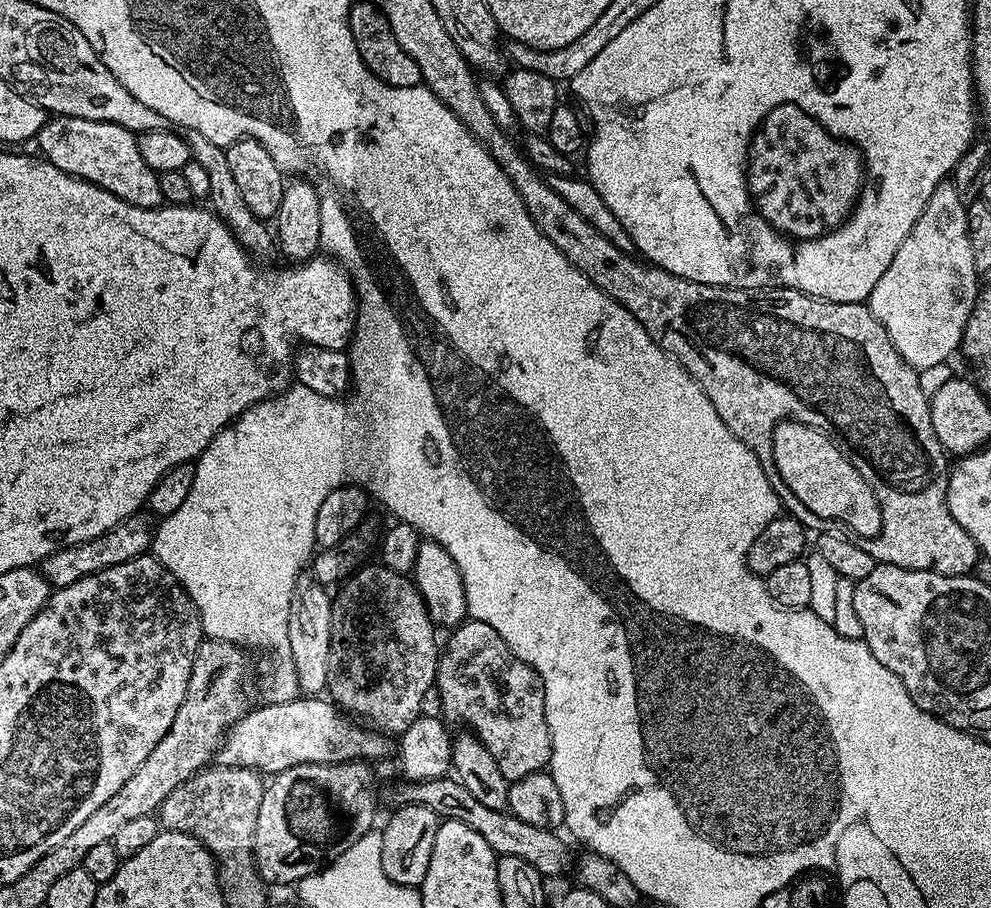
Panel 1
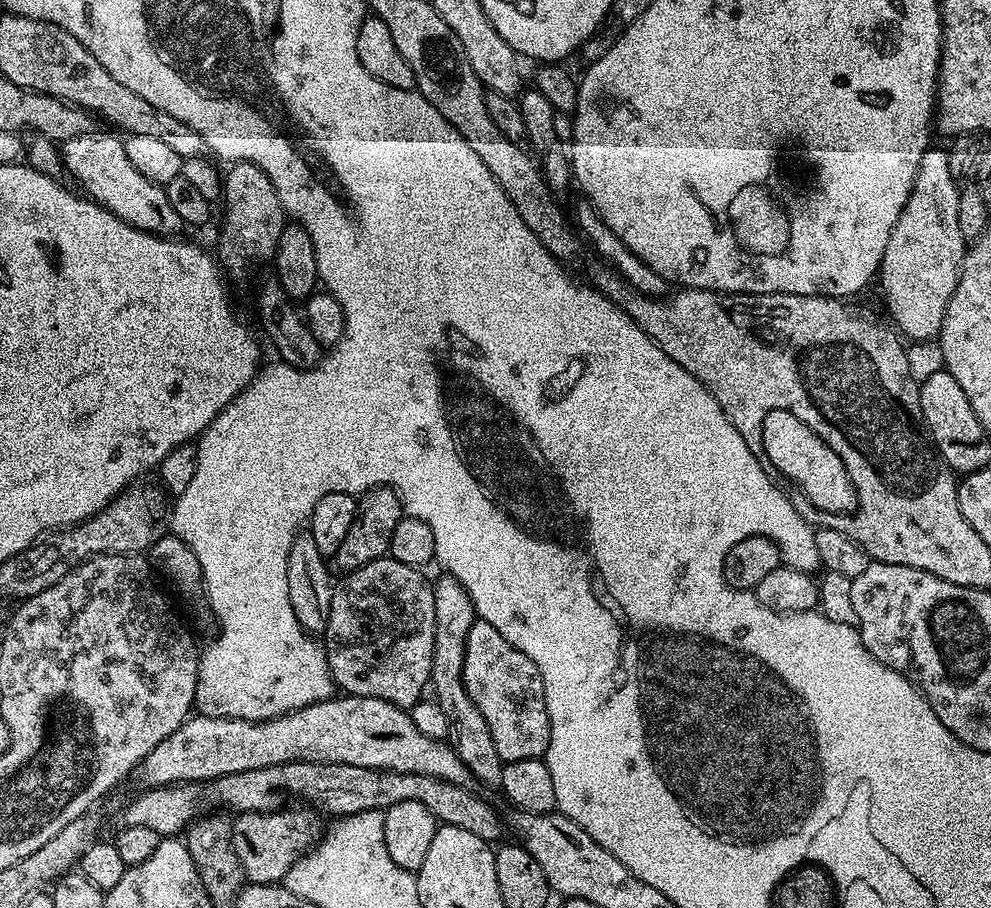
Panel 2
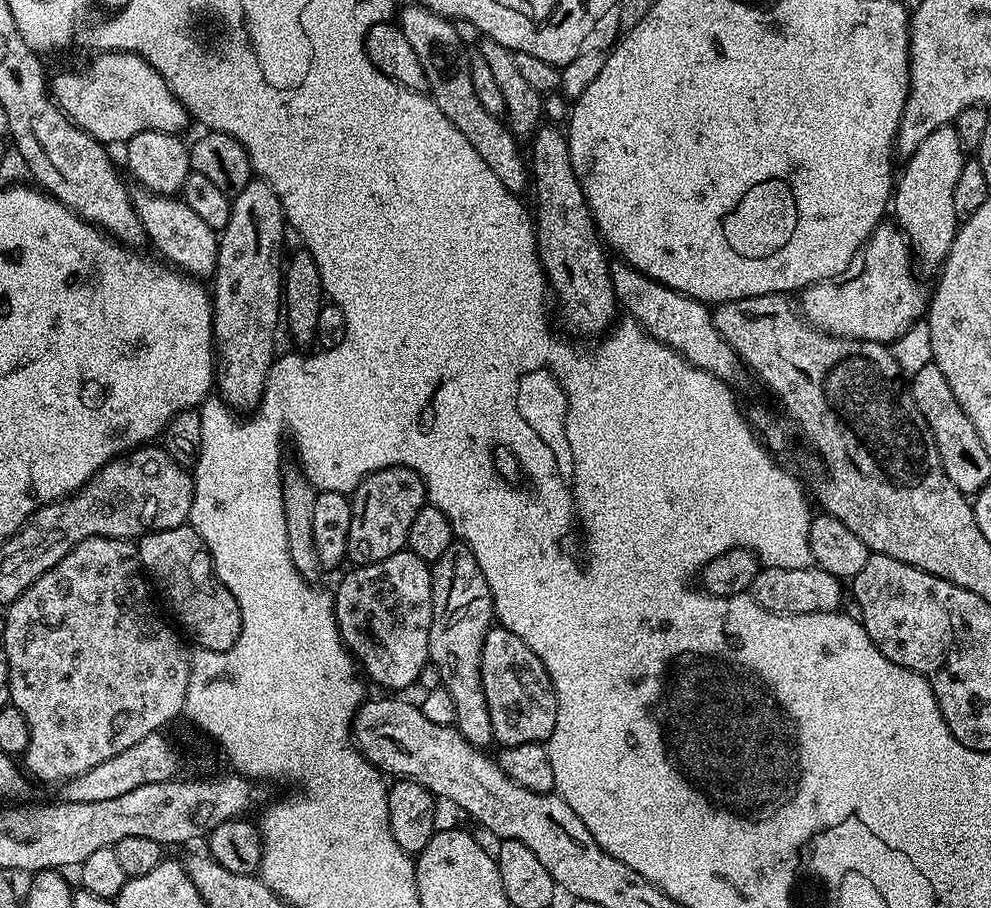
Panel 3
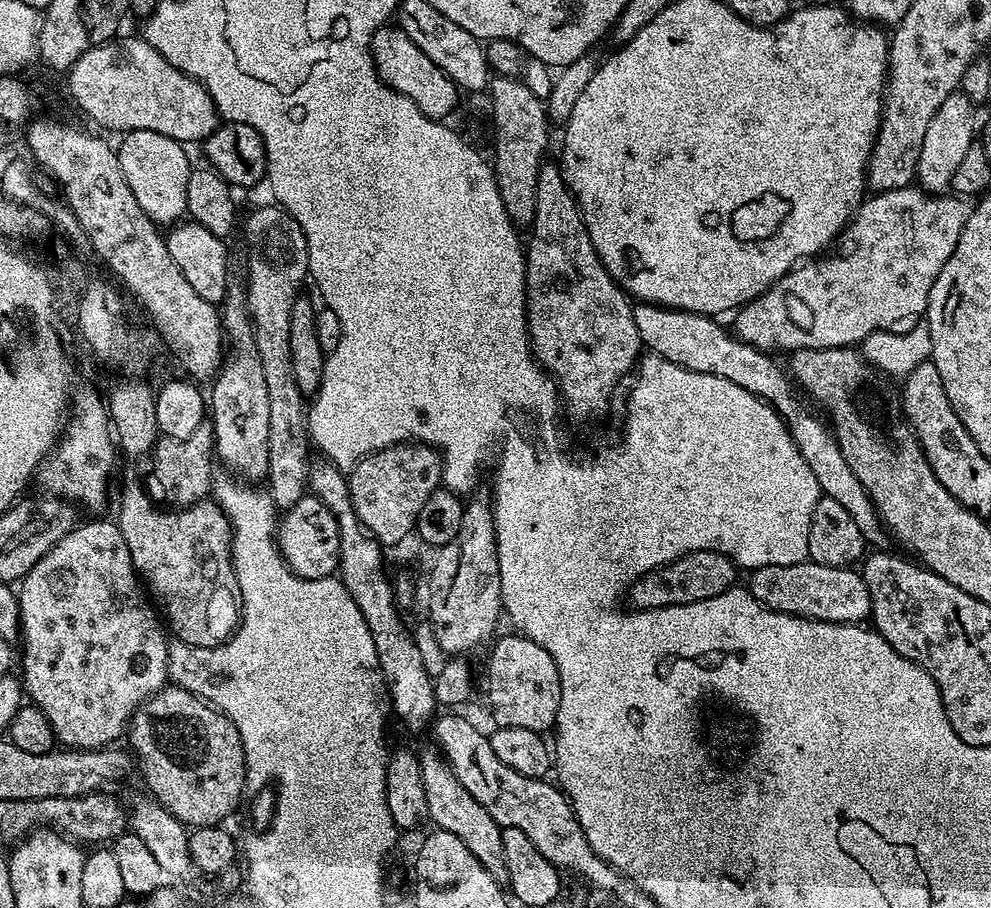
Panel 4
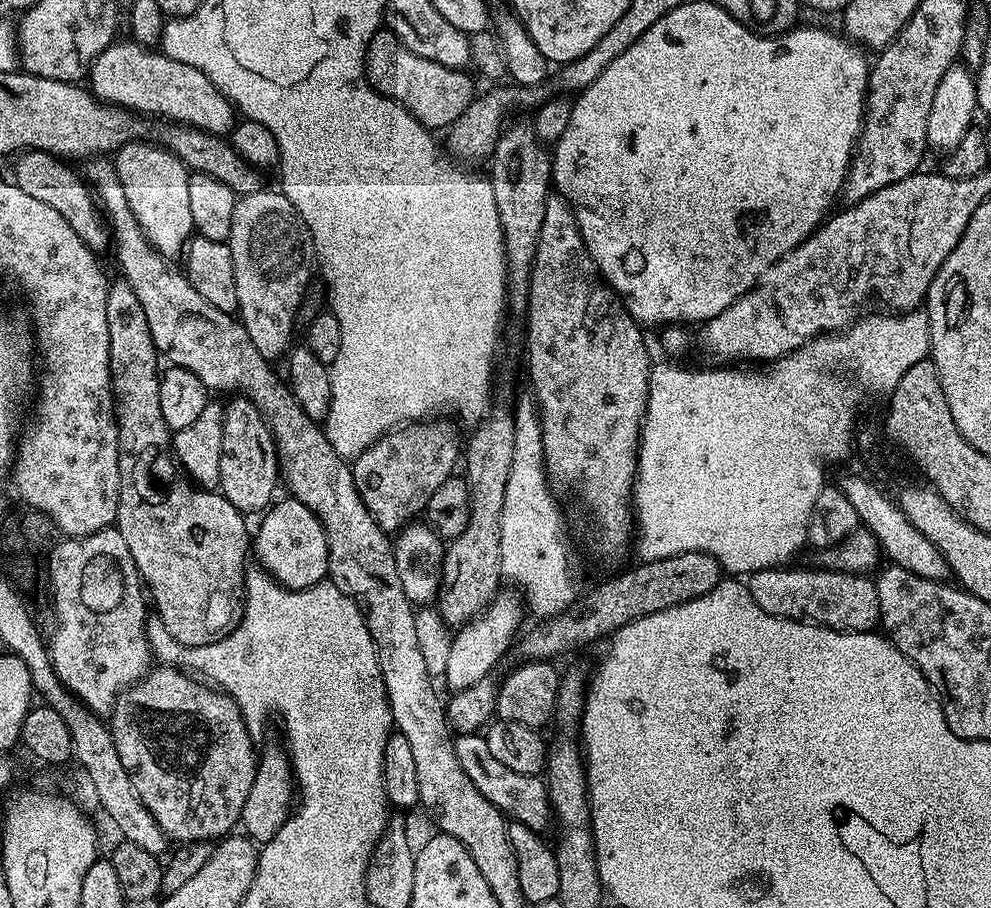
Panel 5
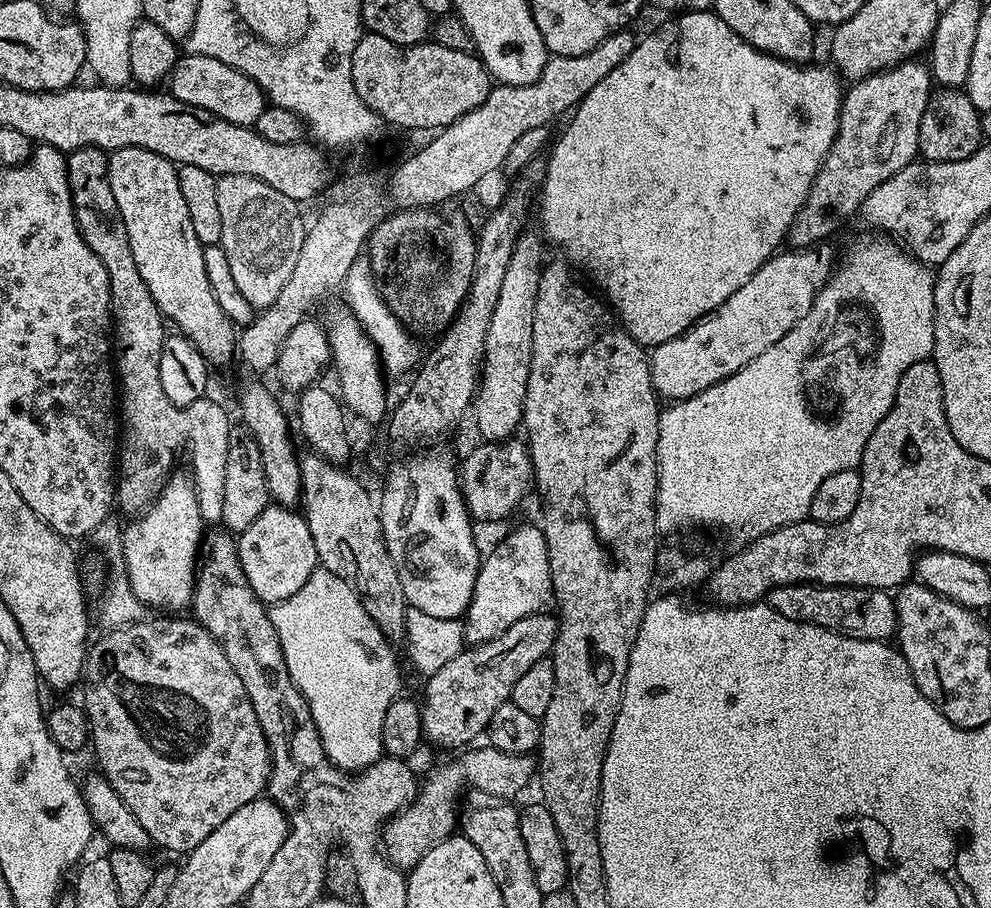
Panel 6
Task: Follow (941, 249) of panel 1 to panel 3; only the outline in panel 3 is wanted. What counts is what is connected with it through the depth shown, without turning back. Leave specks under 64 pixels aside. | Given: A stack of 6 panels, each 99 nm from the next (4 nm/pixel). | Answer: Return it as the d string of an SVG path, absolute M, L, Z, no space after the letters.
M955 127L934 130L914 154L907 157L904 177L894 188L895 223L908 238L915 259L924 264L943 265L956 237L958 219L954 210L954 186L966 161L966 149Z

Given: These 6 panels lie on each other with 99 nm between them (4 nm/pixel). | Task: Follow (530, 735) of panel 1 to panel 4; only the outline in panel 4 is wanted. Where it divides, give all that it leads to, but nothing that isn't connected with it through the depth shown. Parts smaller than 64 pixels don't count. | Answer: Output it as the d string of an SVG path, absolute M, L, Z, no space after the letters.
M511 635L502 637L500 641L497 639L491 645L492 653L488 656L488 704L492 707L492 716L497 720L495 723L502 728L518 727L541 734L547 733L547 728L548 731L555 729L560 709L562 682L558 666L554 658L550 658L548 651L538 646L538 642L534 642L529 636Z

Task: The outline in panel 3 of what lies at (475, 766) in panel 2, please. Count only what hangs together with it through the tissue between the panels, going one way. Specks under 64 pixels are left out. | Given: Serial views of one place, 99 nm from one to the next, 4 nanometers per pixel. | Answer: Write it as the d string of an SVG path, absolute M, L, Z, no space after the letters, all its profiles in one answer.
M453 542L431 565L432 570L432 625L428 631L428 659L435 664L442 687L454 698L454 725L462 738L476 748L487 749L493 743L490 726L490 710L486 706L486 694L482 690L482 642L486 642L488 629L493 627L492 595L488 579L482 574L474 554L463 542Z

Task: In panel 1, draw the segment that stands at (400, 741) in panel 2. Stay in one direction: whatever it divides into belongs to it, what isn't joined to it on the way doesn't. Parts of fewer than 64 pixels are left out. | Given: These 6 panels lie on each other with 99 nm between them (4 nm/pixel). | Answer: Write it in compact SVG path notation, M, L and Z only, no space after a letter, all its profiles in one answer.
M297 698L290 702L270 704L261 703L261 708L253 707L239 720L226 735L216 753L215 763L226 766L254 768L261 774L275 774L290 770L299 764L341 764L347 760L373 762L380 760L388 752L389 737L383 732L373 730L353 717L338 710L328 698Z

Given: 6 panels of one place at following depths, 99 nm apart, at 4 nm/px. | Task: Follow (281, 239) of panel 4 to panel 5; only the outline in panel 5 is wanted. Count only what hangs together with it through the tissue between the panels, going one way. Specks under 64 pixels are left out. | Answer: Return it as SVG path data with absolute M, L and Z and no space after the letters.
M275 190L248 192L232 206L230 234L226 242L234 258L234 282L238 286L240 307L238 319L250 342L254 342L265 358L285 355L290 326L296 311L302 308L301 298L308 286L312 266L314 270L304 232L306 228L298 222L299 216L294 205Z

